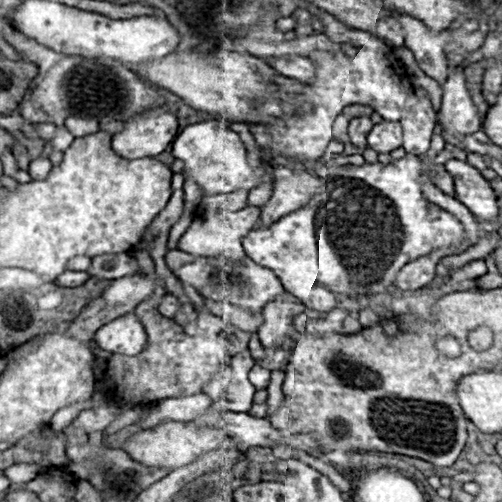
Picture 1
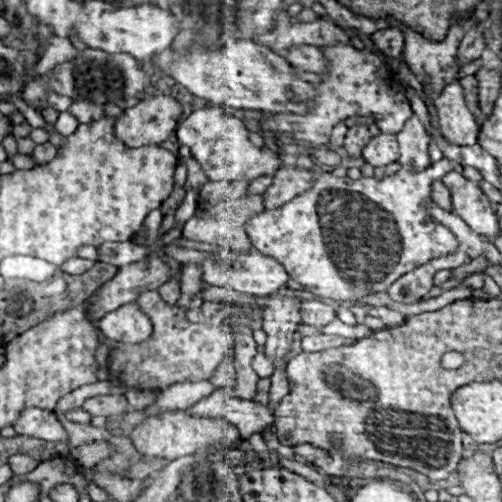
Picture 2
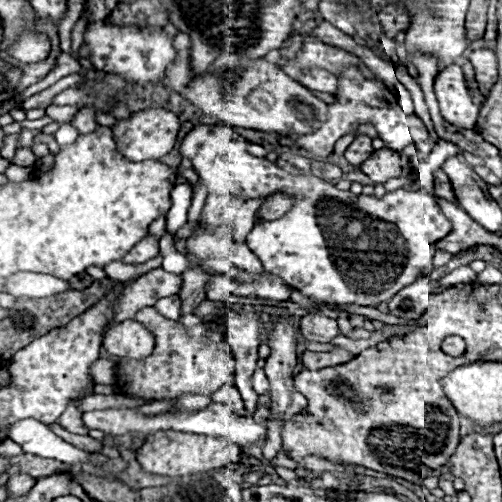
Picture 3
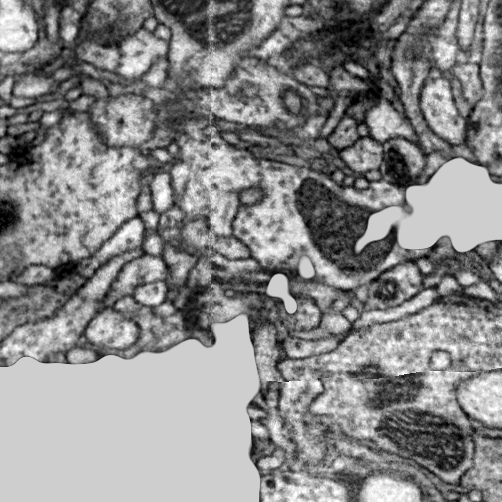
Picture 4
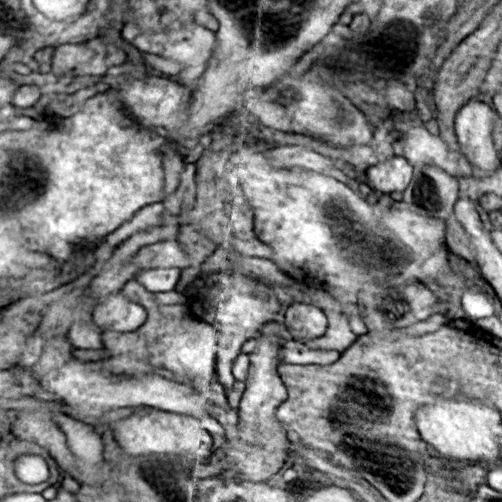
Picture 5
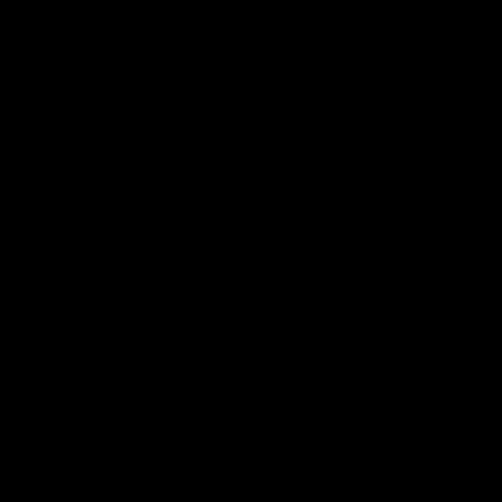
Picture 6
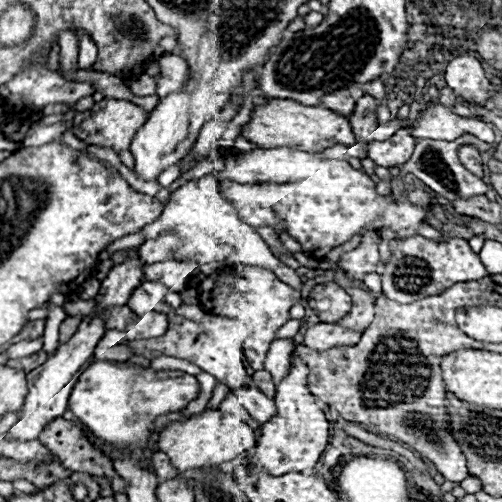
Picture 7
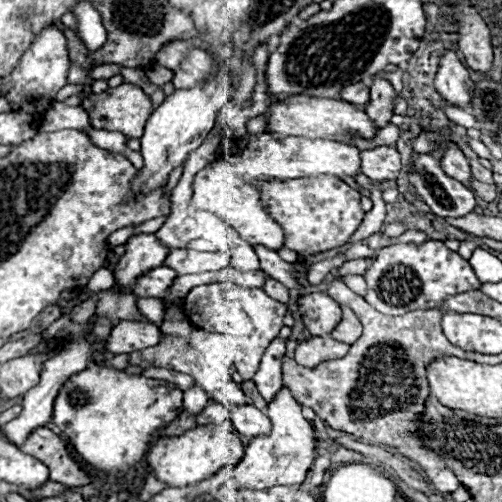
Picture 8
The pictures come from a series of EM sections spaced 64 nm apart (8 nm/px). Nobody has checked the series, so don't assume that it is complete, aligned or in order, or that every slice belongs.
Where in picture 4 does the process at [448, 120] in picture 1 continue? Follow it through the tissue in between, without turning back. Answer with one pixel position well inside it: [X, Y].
[439, 108]

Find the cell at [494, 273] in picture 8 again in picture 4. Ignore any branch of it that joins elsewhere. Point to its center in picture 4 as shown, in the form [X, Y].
[466, 279]

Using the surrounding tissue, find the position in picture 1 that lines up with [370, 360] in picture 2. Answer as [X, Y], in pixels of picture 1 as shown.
[374, 347]

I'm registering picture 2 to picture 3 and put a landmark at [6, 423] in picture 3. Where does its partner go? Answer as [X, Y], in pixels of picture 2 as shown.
[4, 409]

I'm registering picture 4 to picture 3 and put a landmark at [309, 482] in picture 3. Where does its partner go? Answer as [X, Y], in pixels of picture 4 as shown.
[323, 466]

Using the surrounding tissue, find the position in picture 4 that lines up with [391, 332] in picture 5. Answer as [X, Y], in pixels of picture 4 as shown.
[385, 313]

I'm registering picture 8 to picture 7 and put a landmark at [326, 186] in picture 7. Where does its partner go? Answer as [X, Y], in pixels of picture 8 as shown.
[314, 197]

